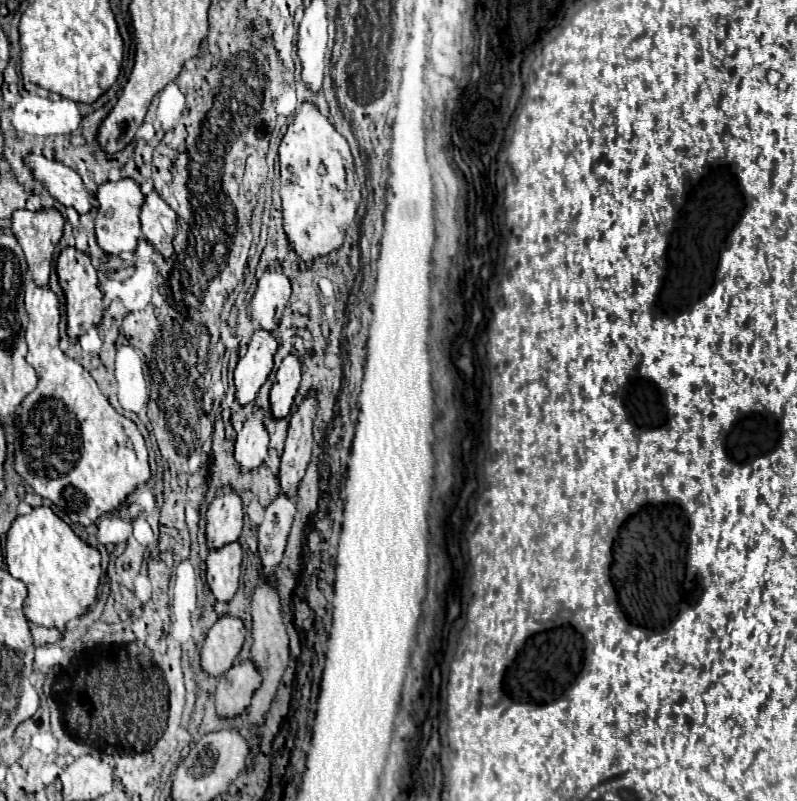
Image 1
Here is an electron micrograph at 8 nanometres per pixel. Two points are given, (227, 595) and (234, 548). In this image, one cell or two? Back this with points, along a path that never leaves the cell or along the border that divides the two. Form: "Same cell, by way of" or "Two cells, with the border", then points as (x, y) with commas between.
Same cell, by way of (227, 575)

